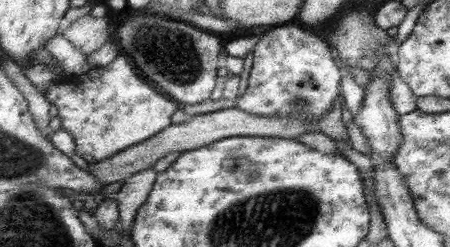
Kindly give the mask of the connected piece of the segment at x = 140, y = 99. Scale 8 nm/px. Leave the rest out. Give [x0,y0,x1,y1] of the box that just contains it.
[44,55,182,163]

